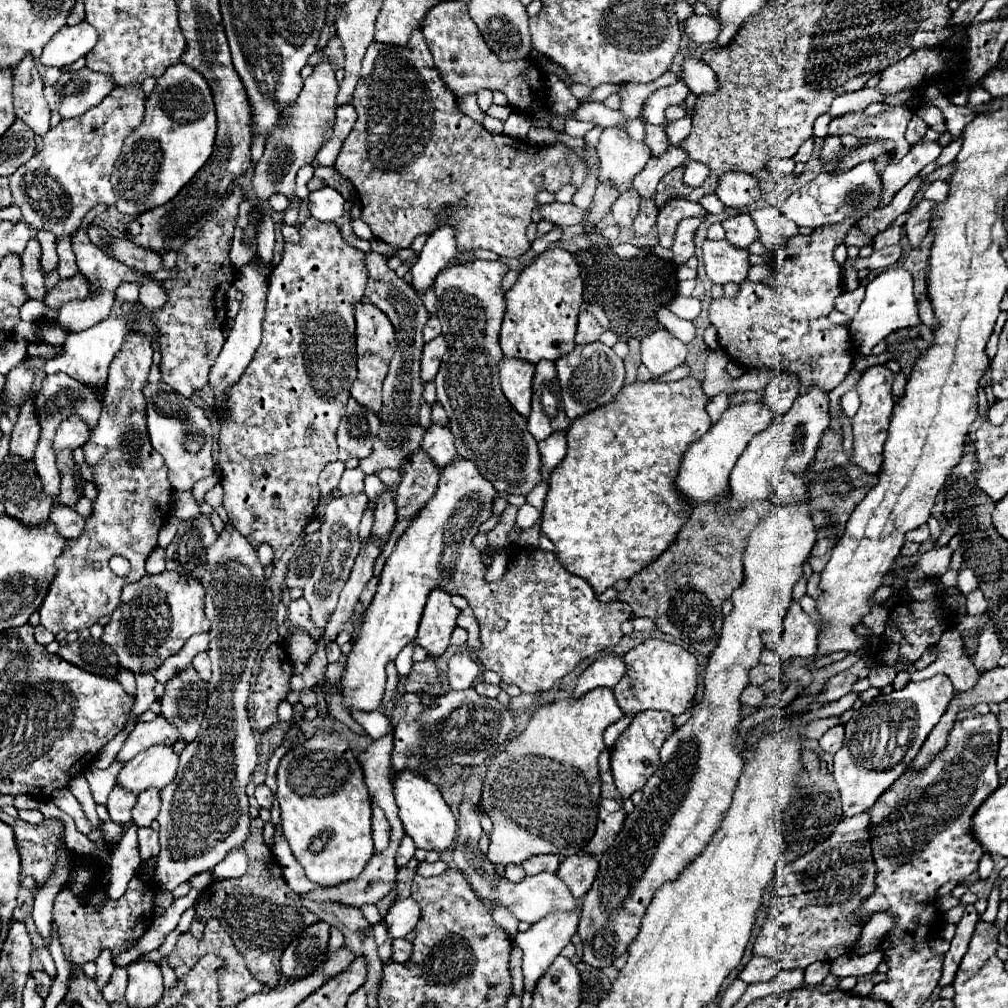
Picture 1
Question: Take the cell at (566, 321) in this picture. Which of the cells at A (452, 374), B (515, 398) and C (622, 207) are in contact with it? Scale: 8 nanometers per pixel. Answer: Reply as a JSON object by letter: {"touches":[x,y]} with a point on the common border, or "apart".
{"A":{"touches":[501,324]},"B":{"touches":[521,359]},"C":"apart"}

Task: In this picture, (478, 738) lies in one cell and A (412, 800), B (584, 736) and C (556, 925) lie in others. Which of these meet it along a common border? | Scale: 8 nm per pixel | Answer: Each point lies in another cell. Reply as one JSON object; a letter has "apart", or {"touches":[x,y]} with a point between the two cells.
{"A":{"touches":[410,772]},"B":{"touches":[499,752]},"C":"apart"}

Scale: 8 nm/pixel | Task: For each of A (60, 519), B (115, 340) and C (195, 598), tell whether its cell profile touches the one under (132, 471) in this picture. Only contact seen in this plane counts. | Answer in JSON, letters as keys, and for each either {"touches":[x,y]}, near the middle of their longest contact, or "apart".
{"A":{"touches":[82,531]},"B":{"touches":[112,361]},"C":{"touches":[121,592]}}

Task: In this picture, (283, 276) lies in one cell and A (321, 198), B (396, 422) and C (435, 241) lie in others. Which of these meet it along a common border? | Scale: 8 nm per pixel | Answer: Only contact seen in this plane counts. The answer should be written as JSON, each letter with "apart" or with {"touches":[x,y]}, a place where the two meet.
{"A":{"touches":[321,220]},"B":{"touches":[367,278]},"C":"apart"}

